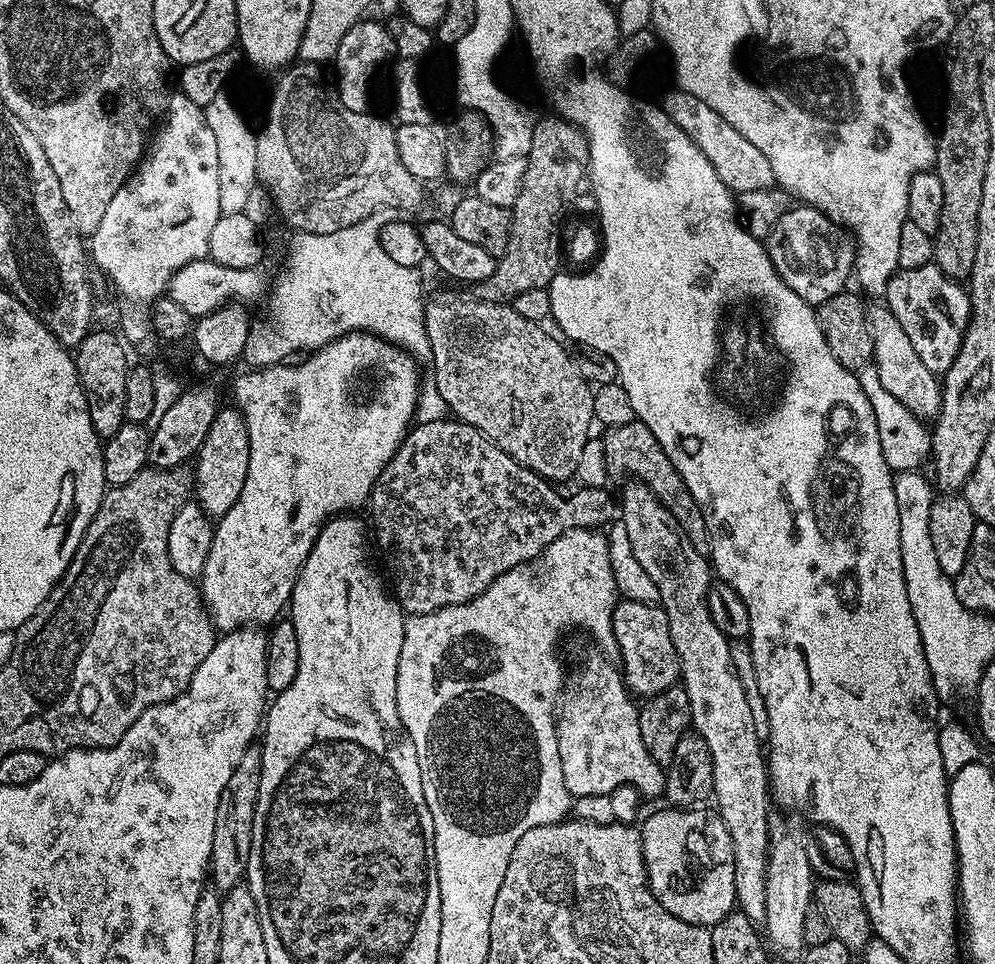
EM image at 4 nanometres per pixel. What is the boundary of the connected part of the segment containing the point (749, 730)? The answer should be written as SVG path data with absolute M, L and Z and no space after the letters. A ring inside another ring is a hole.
M628 482L624 493L619 493L620 519L626 522L627 533L633 547L634 556L650 574L654 585L658 586L660 595L658 604L668 616L670 638L674 642L674 650L680 659L682 686L686 690L686 698L690 698L691 727L696 735L701 736L710 746L710 758L714 766L714 786L712 796L726 830L730 830L730 838L734 849L735 892L739 911L757 924L765 918L765 870L768 867L768 816L770 813L770 777L766 767L766 752L762 740L755 732L754 717L751 714L746 692L735 672L732 661L732 647L728 637L714 626L707 606L708 589L714 583L714 572L710 567L709 557L698 554L690 542L690 538L682 530L682 526L666 510L658 497L642 483Z

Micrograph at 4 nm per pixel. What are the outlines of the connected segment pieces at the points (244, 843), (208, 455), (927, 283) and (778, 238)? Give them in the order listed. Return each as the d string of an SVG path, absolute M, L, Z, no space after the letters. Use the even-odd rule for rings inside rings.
M249 746L242 754L222 798L218 798L218 810L214 818L214 838L208 859L211 887L223 894L240 884L246 876L250 862L250 846L254 842L254 810L258 806L260 785L260 748Z
M224 406L216 413L214 422L210 422L210 430L206 430L202 446L196 451L195 464L195 503L200 505L207 516L224 516L230 506L238 502L238 494L242 494L242 486L246 486L246 470L250 470L250 434L239 408Z
M933 262L926 266L897 271L890 278L883 299L886 301L887 308L894 314L894 318L898 318L898 326L902 326L906 338L910 338L910 346L914 346L918 358L922 358L922 366L926 366L926 370L937 374L950 370L962 346L968 320L972 317L972 303L968 297L967 287L963 283L950 279L946 274L942 274L940 267Z
M807 206L789 207L788 212L778 218L778 226L774 226L766 241L768 257L782 282L786 282L798 298L813 306L849 287L856 266L856 245L855 239L835 220Z

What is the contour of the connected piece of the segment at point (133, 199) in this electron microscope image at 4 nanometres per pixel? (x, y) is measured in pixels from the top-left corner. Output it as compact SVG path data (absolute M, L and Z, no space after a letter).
M180 90L175 91L168 100L168 113L164 116L164 125L156 141L153 144L151 141L138 167L118 190L118 194L114 194L98 230L91 234L91 263L95 267L97 264L112 279L117 294L125 300L124 309L120 312L119 331L129 345L144 344L148 336L153 335L150 312L147 307L144 309L144 300L159 300L167 293L168 283L178 269L208 256L210 230L214 230L214 222L218 222L222 213L218 202L218 154L221 146L217 129L212 129L207 114L203 107L196 105Z

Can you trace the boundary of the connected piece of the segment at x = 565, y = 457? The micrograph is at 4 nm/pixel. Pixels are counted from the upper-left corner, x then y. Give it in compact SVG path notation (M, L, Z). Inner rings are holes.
M473 298L466 300L431 300L424 305L425 333L428 336L427 351L432 351L432 376L436 393L444 400L445 409L455 419L477 428L484 436L488 436L510 458L514 458L522 466L532 469L539 476L549 482L560 482L556 480L572 480L578 470L578 458L582 458L582 446L590 439L591 428L594 428L594 388L589 384L586 377L580 373L577 361L568 357L568 352L544 329L537 321L522 318L518 310L512 308L511 303L491 304Z

